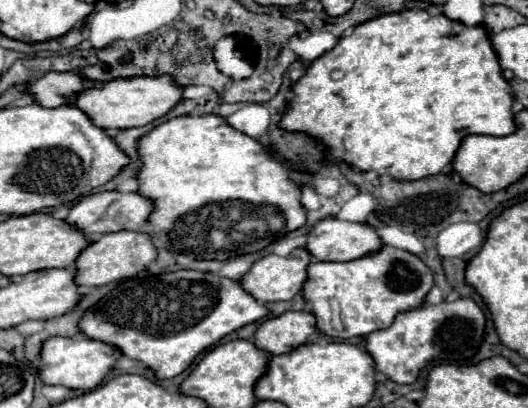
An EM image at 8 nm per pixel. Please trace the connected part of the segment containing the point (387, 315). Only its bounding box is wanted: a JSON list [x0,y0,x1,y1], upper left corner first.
[302,247,432,339]

